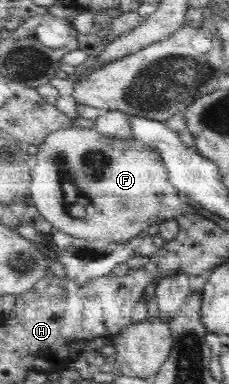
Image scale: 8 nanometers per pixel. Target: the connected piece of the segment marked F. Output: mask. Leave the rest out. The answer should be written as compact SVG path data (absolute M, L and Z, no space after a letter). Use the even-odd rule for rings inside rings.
M74 126L50 133L37 147L38 164L31 171L31 183L29 184L30 202L36 206L38 212L52 224L54 229L71 234L73 237L88 240L104 239L110 242L123 243L134 238L134 236L139 236L142 230L148 229L152 224L164 223L166 220L175 219L180 214L196 210L195 205L183 202L178 191L172 186L160 153L156 149L140 143L134 137L120 140L114 137L106 137L96 131L95 128L87 129ZM60 172L64 172L66 180L74 184L74 186L64 186L64 198L68 198L69 205L77 201L76 188L78 188L82 196L86 196L88 200L94 200L92 204L102 206L104 212L108 212L108 214L98 214L92 218L86 216L86 220L76 220L75 217L68 216L66 204L62 202Z

